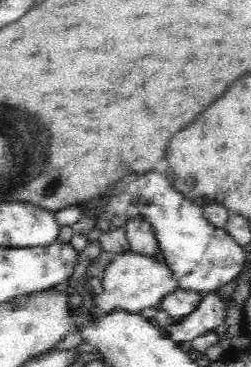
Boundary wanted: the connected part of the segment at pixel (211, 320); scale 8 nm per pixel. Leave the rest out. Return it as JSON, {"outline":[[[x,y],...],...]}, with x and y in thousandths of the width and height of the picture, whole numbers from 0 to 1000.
{"outline":[[[861,796],[805,804],[789,834],[757,856],[729,861],[705,880],[677,877],[661,916],[741,948],[781,918],[880,902],[896,888],[908,820],[916,815],[892,817]]]}

